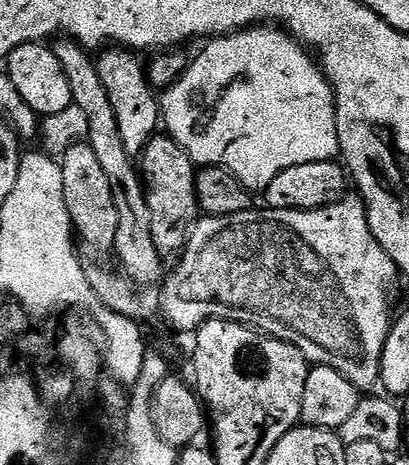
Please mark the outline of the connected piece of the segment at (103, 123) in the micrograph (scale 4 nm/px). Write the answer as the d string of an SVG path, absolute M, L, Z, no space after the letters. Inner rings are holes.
M64 36L58 37L51 48L55 52L55 60L59 60L59 64L63 64L63 72L67 72L67 84L71 84L73 104L83 108L84 115L87 116L87 145L95 152L95 157L107 175L107 181L111 183L111 197L115 200L115 212L119 215L119 232L115 232L112 249L112 253L117 254L116 265L134 287L153 286L157 281L160 283L166 277L167 266L159 248L155 248L155 236L151 232L151 208L147 205L145 184L134 159L127 148L123 148L119 124L115 121L111 100L107 100L107 88L103 88L103 80L99 80L94 55L78 42Z

